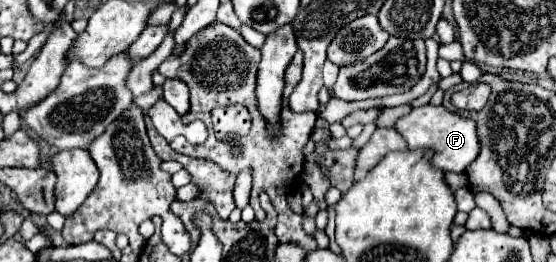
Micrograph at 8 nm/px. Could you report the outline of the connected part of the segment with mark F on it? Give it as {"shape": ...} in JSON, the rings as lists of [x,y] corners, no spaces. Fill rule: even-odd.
{"shape":[[[424,105],[414,107],[406,117],[400,117],[396,121],[396,131],[406,139],[408,149],[434,149],[432,165],[436,165],[442,171],[454,171],[462,173],[480,153],[480,141],[476,135],[476,123],[468,117],[462,117],[458,113],[452,113],[444,109],[442,105]]]}

